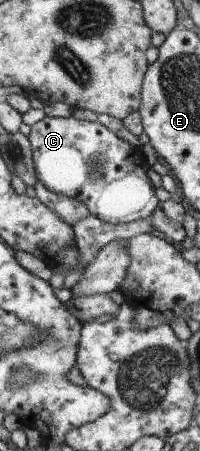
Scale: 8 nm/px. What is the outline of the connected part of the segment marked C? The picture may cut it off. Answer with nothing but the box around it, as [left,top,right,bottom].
[28,117,160,224]

